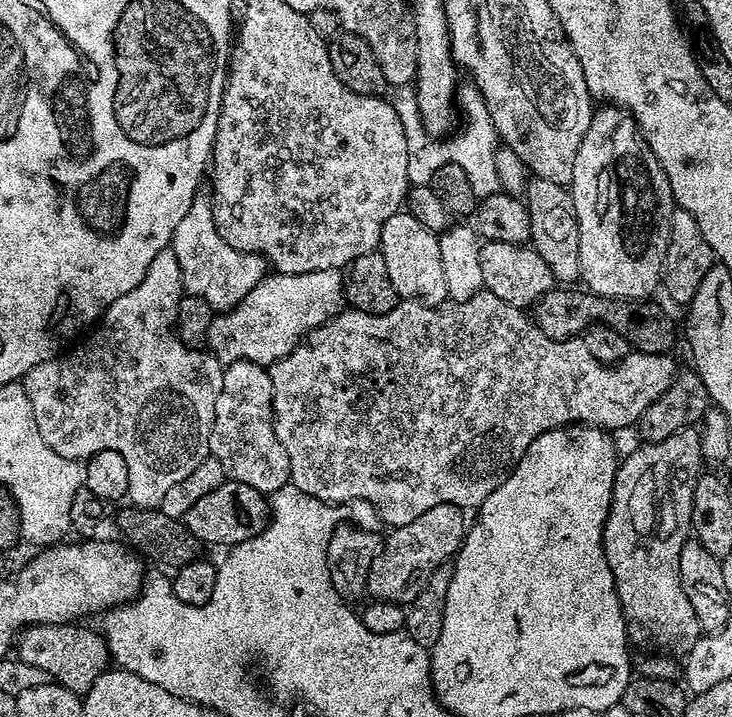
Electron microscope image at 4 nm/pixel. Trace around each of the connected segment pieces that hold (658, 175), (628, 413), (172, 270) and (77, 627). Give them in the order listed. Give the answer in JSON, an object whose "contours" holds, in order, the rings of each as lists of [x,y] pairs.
{"contours":[[[[600,106],[593,111],[586,138],[582,138],[582,146],[578,146],[578,154],[574,158],[570,191],[577,211],[583,287],[595,296],[609,296],[611,300],[649,299],[662,280],[674,201],[666,170],[662,170],[654,150],[650,150],[636,126],[636,120],[625,108]]],[[[487,290],[474,294],[474,298],[466,298],[466,302],[453,300],[435,306],[422,304],[418,300],[401,299],[394,310],[386,310],[386,314],[341,310],[333,320],[309,332],[293,352],[271,365],[272,425],[278,434],[278,442],[282,442],[286,450],[286,458],[290,458],[290,483],[302,490],[302,494],[310,494],[310,498],[321,500],[325,506],[348,506],[353,500],[365,500],[376,507],[385,525],[401,528],[414,522],[418,514],[430,510],[430,506],[453,504],[462,510],[479,509],[480,503],[494,494],[494,490],[498,490],[498,486],[502,486],[504,479],[512,473],[522,454],[526,454],[530,442],[550,430],[584,425],[605,430],[636,426],[642,414],[656,399],[662,397],[675,379],[678,366],[672,358],[668,354],[655,356],[632,350],[615,366],[603,364],[594,358],[594,354],[590,354],[590,350],[586,350],[583,339],[546,338],[527,311],[510,306],[510,302],[502,302],[502,298]]],[[[172,247],[163,248],[155,256],[154,262],[150,262],[150,270],[146,270],[146,278],[142,278],[142,282],[138,282],[138,286],[134,286],[134,290],[130,290],[130,294],[122,294],[122,298],[118,298],[118,302],[114,302],[106,309],[95,327],[79,343],[72,346],[77,346],[77,348],[69,347],[67,351],[55,356],[53,360],[47,360],[34,366],[34,370],[26,373],[22,381],[23,390],[30,400],[30,407],[34,412],[34,420],[42,441],[46,442],[51,450],[54,450],[55,454],[61,455],[62,458],[81,462],[86,462],[91,456],[98,454],[98,450],[118,450],[122,454],[122,458],[126,458],[126,466],[130,470],[127,499],[138,508],[159,509],[162,498],[166,498],[166,493],[176,483],[182,482],[182,478],[187,478],[194,470],[194,466],[201,464],[210,454],[208,443],[214,422],[214,402],[222,390],[225,365],[221,364],[220,359],[212,355],[211,351],[187,348],[176,335],[176,315],[180,300],[184,295],[186,293],[182,282],[182,270],[178,270],[178,258],[174,258]]],[[[83,623],[67,624],[34,624],[19,633],[14,644],[15,655],[22,662],[30,662],[30,666],[38,666],[38,670],[46,670],[46,674],[55,683],[72,692],[83,694],[94,686],[94,682],[103,672],[109,671],[110,657],[108,644],[103,635],[92,628],[83,628]]]]}

